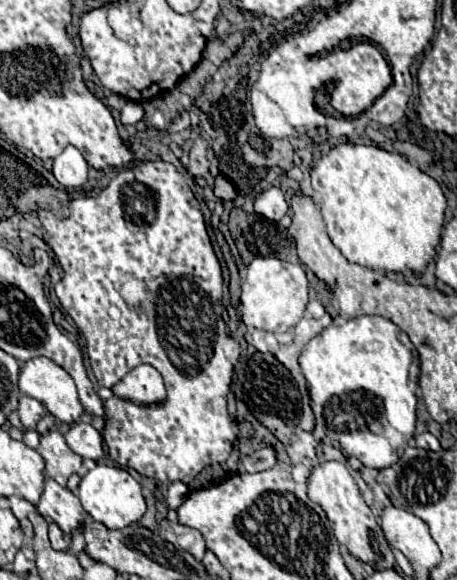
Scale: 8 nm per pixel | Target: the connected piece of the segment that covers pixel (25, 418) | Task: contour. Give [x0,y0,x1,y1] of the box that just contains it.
[17,396,47,430]

